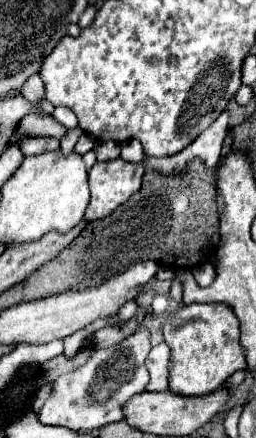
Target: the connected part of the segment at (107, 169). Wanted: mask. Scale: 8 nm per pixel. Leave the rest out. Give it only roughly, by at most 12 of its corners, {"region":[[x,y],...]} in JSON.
{"region":[[122,158],[88,170],[84,220],[112,214],[140,190],[144,162]]}

